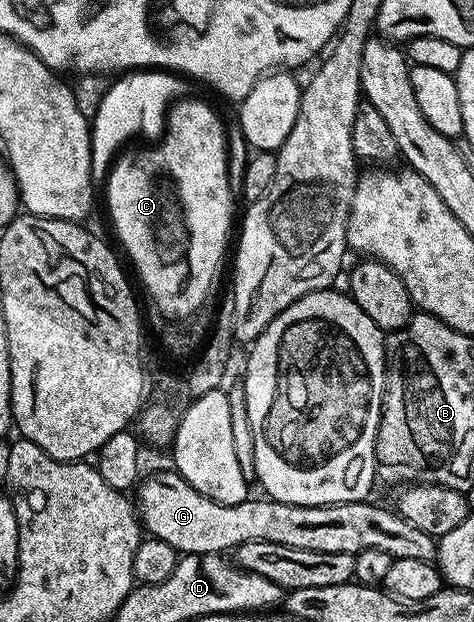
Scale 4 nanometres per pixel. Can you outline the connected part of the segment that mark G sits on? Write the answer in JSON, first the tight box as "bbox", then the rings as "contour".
{"bbox":[136,472,436,562],"contour":[[[176,472],[143,477],[137,494],[136,510],[145,533],[172,544],[179,555],[225,555],[245,542],[267,542],[312,552],[356,555],[364,548],[380,548],[394,558],[425,562],[434,562],[436,558],[435,535],[420,532],[420,528],[408,524],[408,520],[401,518],[393,509],[373,506],[370,500],[331,506],[297,506],[261,496],[229,506],[196,492],[196,488],[192,488]]]}

